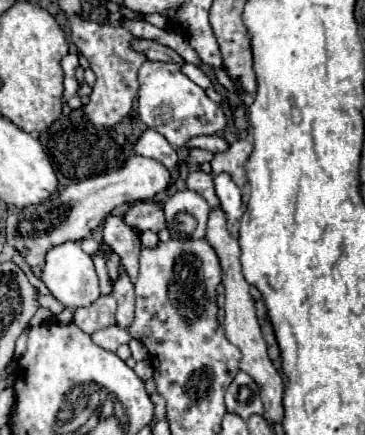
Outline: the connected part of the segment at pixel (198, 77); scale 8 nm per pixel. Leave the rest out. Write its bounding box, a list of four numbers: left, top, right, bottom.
[182,63,212,89]

